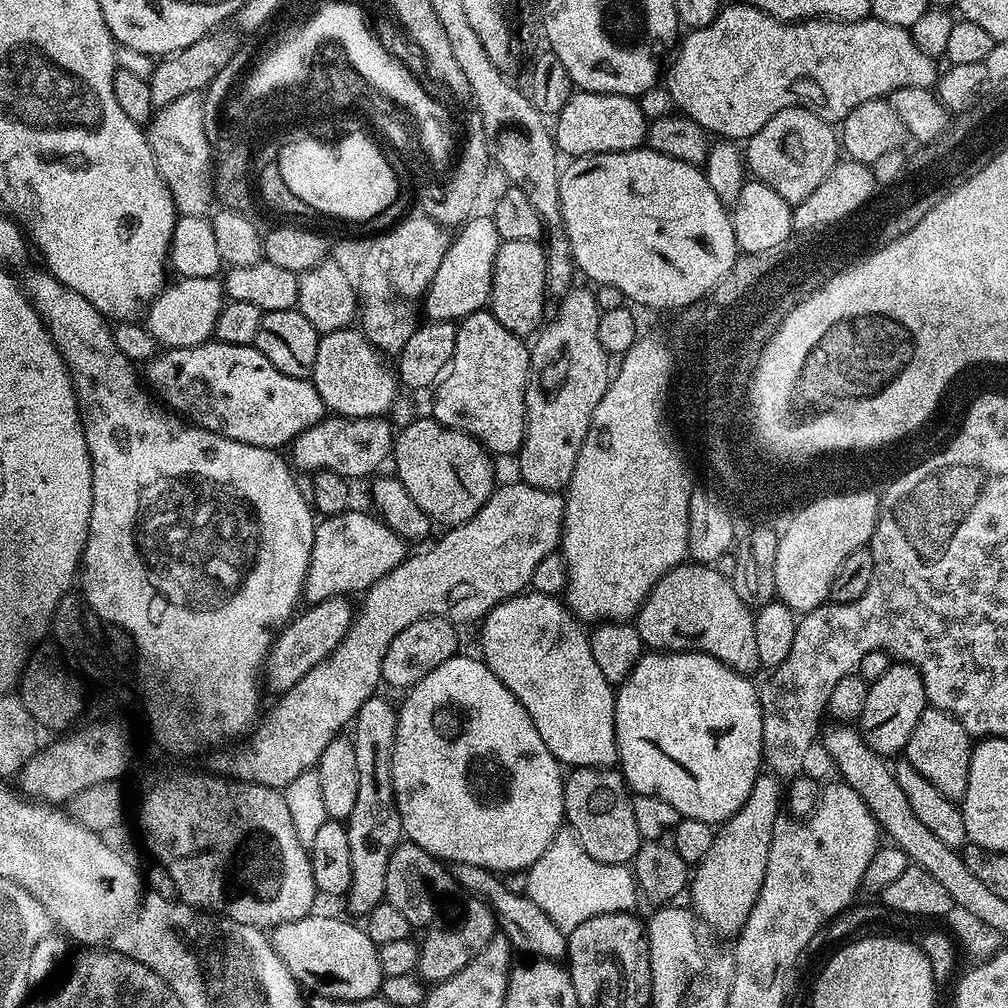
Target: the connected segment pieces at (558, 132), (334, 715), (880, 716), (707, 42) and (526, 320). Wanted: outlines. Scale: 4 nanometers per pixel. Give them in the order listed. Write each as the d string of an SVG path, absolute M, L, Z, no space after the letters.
M573 91L570 102L554 118L554 139L565 157L593 156L603 152L629 152L648 139L650 121L640 109L639 99L605 92Z
M523 482L515 483L504 484L501 488L499 485L474 518L449 527L445 531L448 533L437 544L429 543L425 552L413 551L398 566L394 566L390 574L371 584L368 591L363 593L361 600L364 601L360 608L358 604L358 611L353 615L348 633L338 647L322 662L318 662L318 666L314 666L306 678L302 678L289 692L277 699L280 701L273 706L272 713L259 721L250 738L235 746L224 746L213 751L207 757L208 764L212 767L209 769L225 778L235 778L246 784L261 784L277 790L287 788L303 772L319 765L322 750L326 750L335 736L341 735L355 721L360 707L371 696L377 695L379 688L376 687L381 687L382 684L382 658L386 658L390 642L394 642L394 638L398 638L406 626L424 620L427 616L437 616L457 626L475 625L483 621L486 613L494 606L525 591L531 585L538 564L559 549L560 538L564 535L565 497L559 491L547 492Z
M894 662L890 670L882 674L882 678L869 683L866 706L862 706L862 714L858 721L860 734L878 755L885 758L895 757L903 753L906 742L927 704L924 680L918 674L918 670L909 664Z
M740 2L740 4L730 5L729 8L728 5L721 7L718 18L714 18L714 22L710 26L693 28L687 35L688 37L685 40L683 37L679 41L678 52L680 48L680 56L673 55L671 57L671 60L673 59L672 65L670 65L670 60L666 68L666 80L668 76L666 87L668 93L673 105L683 115L689 116L694 122L698 122L698 126L702 126L704 131L713 137L723 138L728 142L747 142L751 136L758 134L758 130L762 130L762 126L766 126L766 122L770 122L770 118L774 118L774 114L778 114L784 108L808 108L814 114L818 114L818 118L829 122L843 122L846 114L850 114L850 110L854 110L854 106L862 106L862 102L870 102L877 98L887 98L892 92L906 87L931 89L938 79L938 71L936 72L937 61L933 57L922 54L922 50L918 50L918 46L913 42L909 29L890 26L890 22L882 22L875 18L865 18L862 20L817 18L814 20L785 22L783 20L775 20L770 14L750 6L747 2Z
M501 240L498 254L494 258L491 314L494 318L498 318L498 322L502 322L502 326L506 326L506 330L510 330L515 336L521 338L531 337L545 319L544 300L546 301L548 287L546 286L544 250L545 245L538 240L534 242Z

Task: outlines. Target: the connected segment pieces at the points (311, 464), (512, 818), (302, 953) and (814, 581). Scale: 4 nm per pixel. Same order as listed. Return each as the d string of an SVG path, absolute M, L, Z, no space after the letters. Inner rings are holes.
M335 414L325 415L324 419L319 420L314 426L310 426L310 430L306 430L302 434L298 434L296 439L290 445L290 460L299 471L304 474L313 472L321 472L322 470L330 470L337 472L345 478L353 478L352 476L368 476L371 477L387 461L392 455L394 447L394 428L388 425L387 419L379 416L367 416L366 418L354 418L349 420L346 416L338 416Z
M463 654L451 656L446 662L442 662L442 666L430 670L430 674L422 678L422 682L407 689L405 696L408 697L402 702L399 701L396 714L396 741L392 755L392 781L398 814L402 818L404 836L411 843L422 846L422 850L426 850L438 860L451 862L453 865L473 864L479 868L488 868L497 874L523 872L531 864L538 862L538 858L542 858L542 850L550 846L554 834L559 832L565 823L564 782L566 776L562 771L560 761L554 758L554 754L550 754L545 742L542 742L542 737L535 729L534 722L523 708L522 702L498 680L483 659L473 656L463 656Z
M303 916L298 922L277 924L271 929L270 939L278 958L286 962L290 974L296 979L301 989L317 996L325 996L331 1000L361 1000L377 995L384 982L385 974L380 965L380 949L368 936L363 927L360 928L351 919L339 920L336 916Z
M855 490L855 491L838 491L833 495L822 495L811 502L805 503L800 509L801 512L785 526L784 532L779 533L780 541L778 542L778 558L774 562L774 586L776 587L776 595L786 606L790 606L792 611L797 614L812 612L818 606L822 606L832 595L832 583L834 582L834 574L838 574L838 566L842 566L842 562L846 562L846 557L854 550L865 547L871 541L872 531L876 529L876 516L880 512L877 493L872 490Z

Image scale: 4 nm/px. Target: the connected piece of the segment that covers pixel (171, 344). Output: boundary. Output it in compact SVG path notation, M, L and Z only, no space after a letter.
M215 276L210 278L180 278L175 281L177 284L169 283L163 292L152 299L151 304L147 305L146 327L149 334L157 340L159 345L165 349L169 348L189 348L199 344L209 343L213 339L218 322L218 314L223 310L226 303L226 293L224 285Z

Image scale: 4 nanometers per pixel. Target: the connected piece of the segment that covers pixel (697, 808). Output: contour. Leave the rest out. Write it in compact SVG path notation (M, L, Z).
M645 651L634 665L632 673L625 678L623 684L615 689L616 713L616 745L618 746L618 768L629 789L637 796L657 796L662 802L670 802L674 810L680 812L681 817L698 818L698 822L706 822L719 826L729 820L750 798L750 790L754 790L754 782L762 774L762 761L764 759L764 743L762 742L762 708L760 707L760 693L757 685L752 685L749 677L730 670L718 658L701 652L657 652Z

